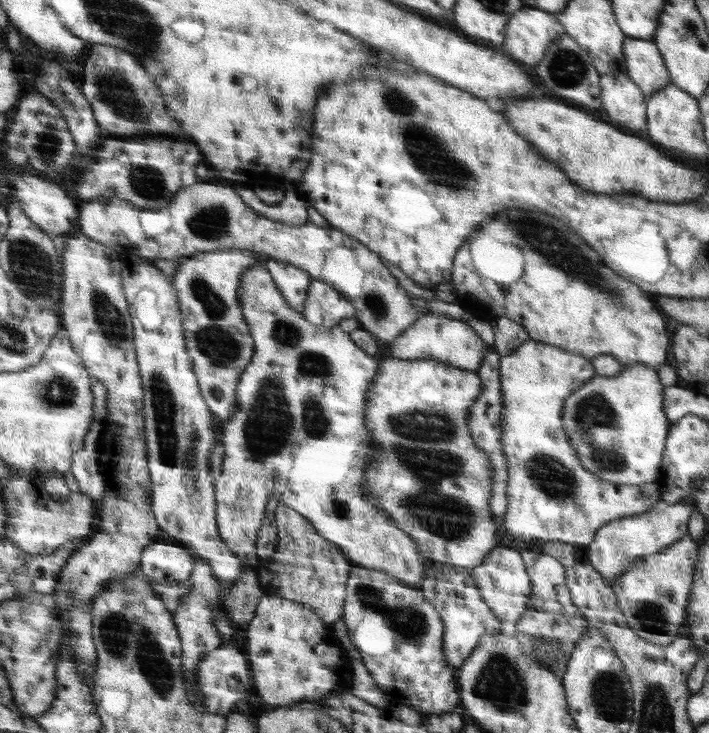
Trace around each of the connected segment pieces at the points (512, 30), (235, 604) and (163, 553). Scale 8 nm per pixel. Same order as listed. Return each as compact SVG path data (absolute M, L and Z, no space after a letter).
M522 6L508 19L503 45L512 59L536 68L546 56L548 44L564 32L554 13Z
M244 567L240 579L236 579L232 591L226 596L226 613L236 624L249 624L255 616L256 604L264 595L258 575L256 569Z
M156 542L144 551L142 570L158 584L176 584L191 578L192 564L194 560L184 546Z

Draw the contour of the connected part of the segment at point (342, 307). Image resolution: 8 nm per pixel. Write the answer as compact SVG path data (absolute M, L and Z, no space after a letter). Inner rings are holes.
M313 279L307 291L307 299L303 305L301 316L314 327L339 327L340 323L355 317L355 309L340 292L333 290L331 283Z

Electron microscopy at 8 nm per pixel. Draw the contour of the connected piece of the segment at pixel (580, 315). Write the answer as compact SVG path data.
M506 210L494 216L490 222L482 224L472 235L484 234L498 238L502 250L504 248L516 248L520 252L526 252L524 258L536 258L536 264L532 270L526 268L526 262L522 264L522 278L512 282L510 286L498 284L494 280L488 280L482 276L470 258L470 239L467 244L460 246L456 252L452 264L451 280L457 290L457 303L464 311L470 312L478 318L485 318L491 324L500 316L510 318L520 324L529 334L531 340L551 344L567 352L584 356L588 359L601 355L615 357L620 365L633 366L634 364L646 364L659 370L662 358L666 362L666 350L668 350L668 336L662 314L654 308L650 298L646 298L637 285L632 285L630 280L614 272L612 268L604 264L599 253L590 248L568 224L552 218L550 214L544 214L540 210Z

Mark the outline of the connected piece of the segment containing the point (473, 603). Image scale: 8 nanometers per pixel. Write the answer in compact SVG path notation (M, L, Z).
M426 559L424 565L427 575L417 588L420 588L424 597L435 605L436 611L442 616L445 628L444 655L450 667L458 671L468 656L471 656L475 648L479 646L484 634L494 634L494 632L505 631L506 628L500 624L500 618L491 611L491 607L480 596L470 567L452 567L451 564L429 559Z

